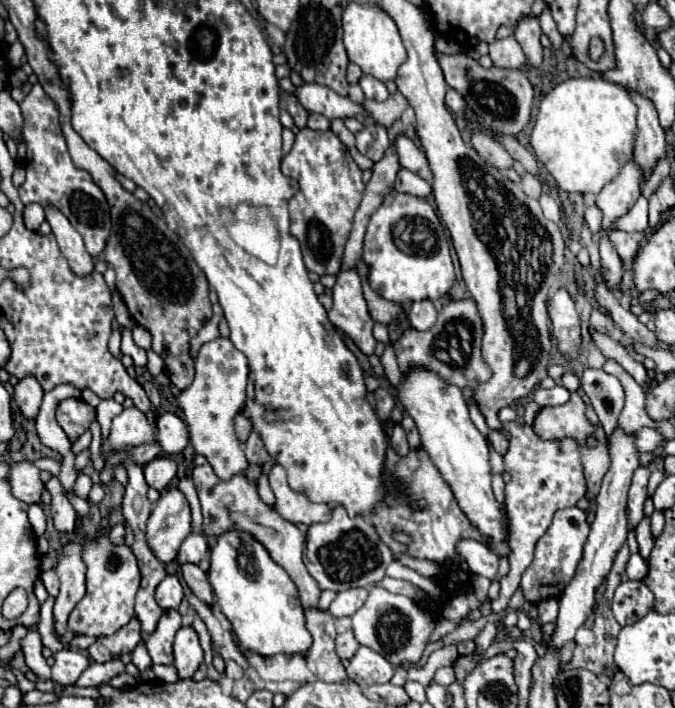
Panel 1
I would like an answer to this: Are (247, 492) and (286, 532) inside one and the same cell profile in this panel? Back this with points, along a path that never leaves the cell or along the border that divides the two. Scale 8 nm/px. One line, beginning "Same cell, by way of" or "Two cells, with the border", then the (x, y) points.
Same cell, by way of (267, 513)

